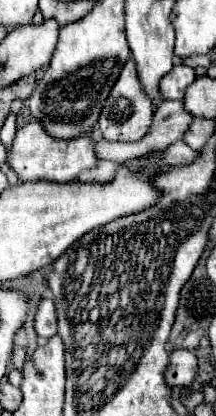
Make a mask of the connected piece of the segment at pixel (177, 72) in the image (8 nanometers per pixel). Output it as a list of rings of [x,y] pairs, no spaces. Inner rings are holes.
[[[176,64],[162,80],[160,80],[160,92],[164,100],[182,100],[184,90],[194,82],[196,74],[190,66]]]

